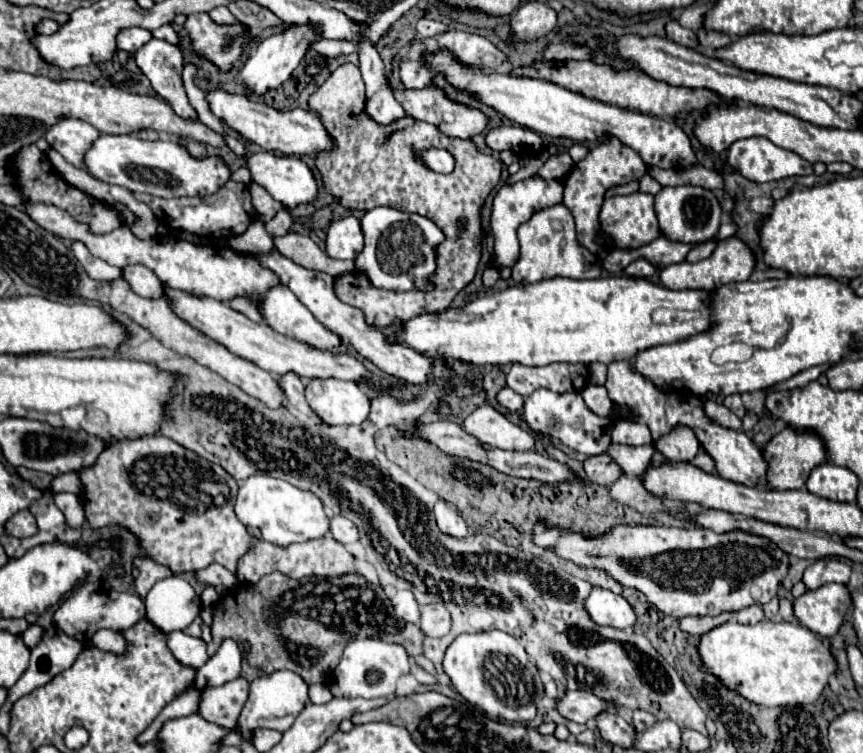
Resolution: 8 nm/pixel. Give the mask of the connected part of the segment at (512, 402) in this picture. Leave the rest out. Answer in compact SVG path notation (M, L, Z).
M507 386L497 392L497 402L499 402L499 406L507 408L509 412L519 412L521 406L523 406L523 398L517 392L513 392L511 388L507 388Z

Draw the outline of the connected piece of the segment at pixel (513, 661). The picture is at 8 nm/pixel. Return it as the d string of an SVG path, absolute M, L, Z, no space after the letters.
M501 630L457 636L445 652L443 670L451 678L455 690L467 702L481 708L489 718L529 722L537 712L535 700L543 696L539 672L529 660L525 648L521 648L513 636Z

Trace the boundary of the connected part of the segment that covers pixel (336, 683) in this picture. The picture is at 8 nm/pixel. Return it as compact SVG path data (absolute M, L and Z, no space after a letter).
M353 640L331 674L329 690L335 698L381 698L395 692L395 684L403 674L409 674L409 660L401 644L389 644L383 640Z

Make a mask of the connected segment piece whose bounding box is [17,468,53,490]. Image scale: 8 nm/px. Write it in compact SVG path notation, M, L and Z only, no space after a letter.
M19 468L17 470L17 474L23 478L23 480L27 480L29 484L33 484L35 488L41 488L41 490L45 490L45 488L49 488L49 482L51 482L51 474L45 474L45 472L35 472L35 470L27 470L27 468Z

